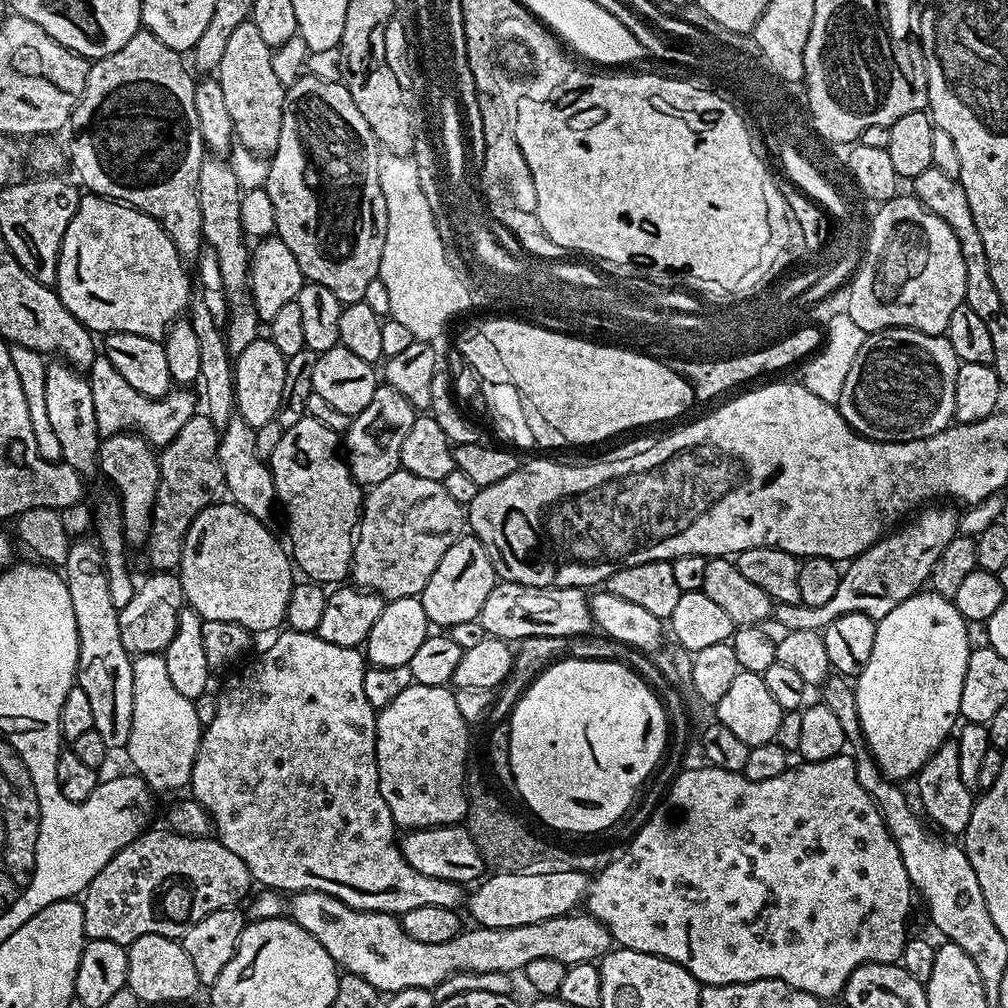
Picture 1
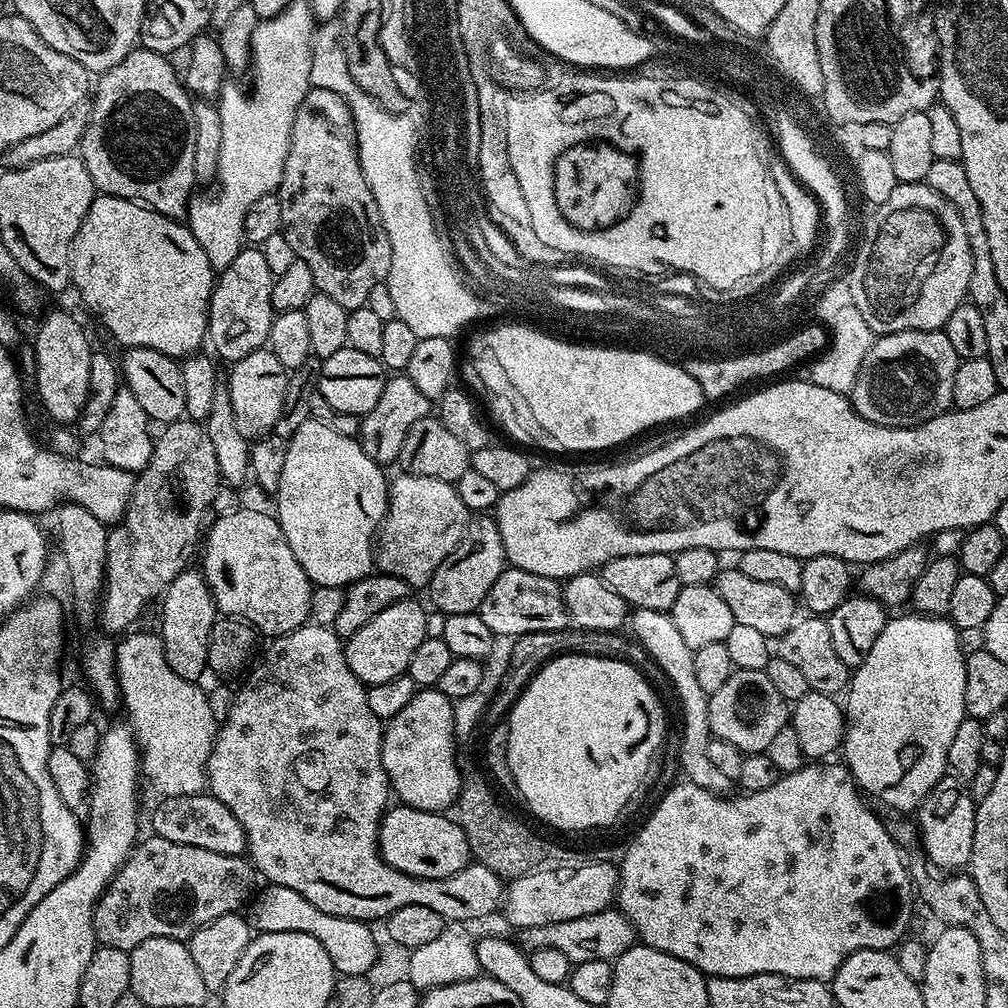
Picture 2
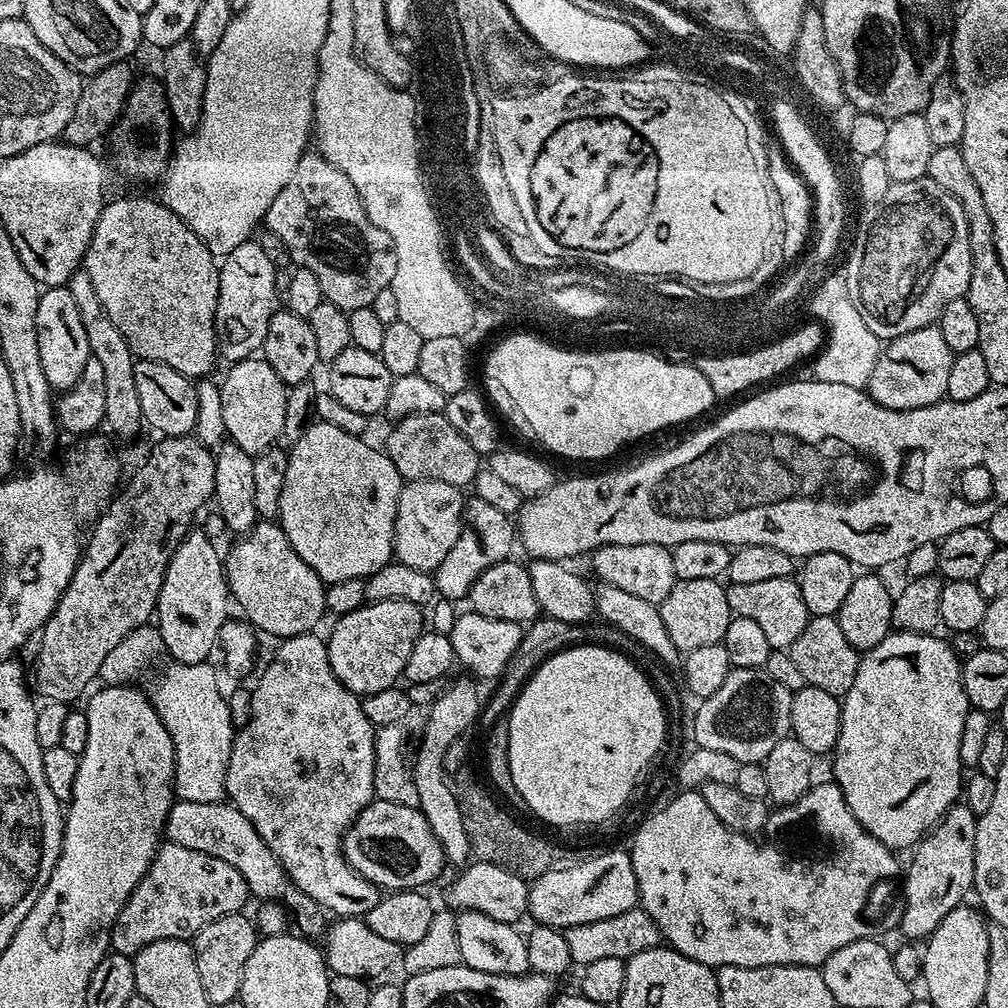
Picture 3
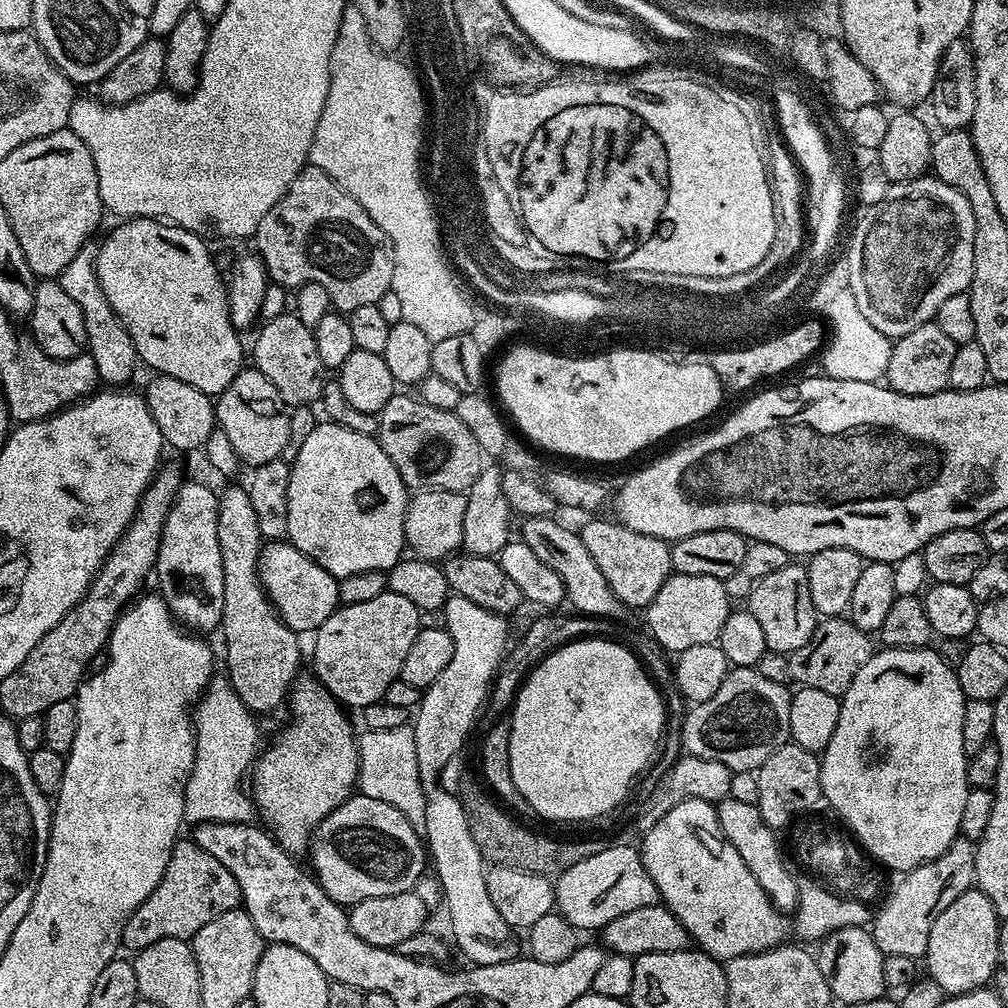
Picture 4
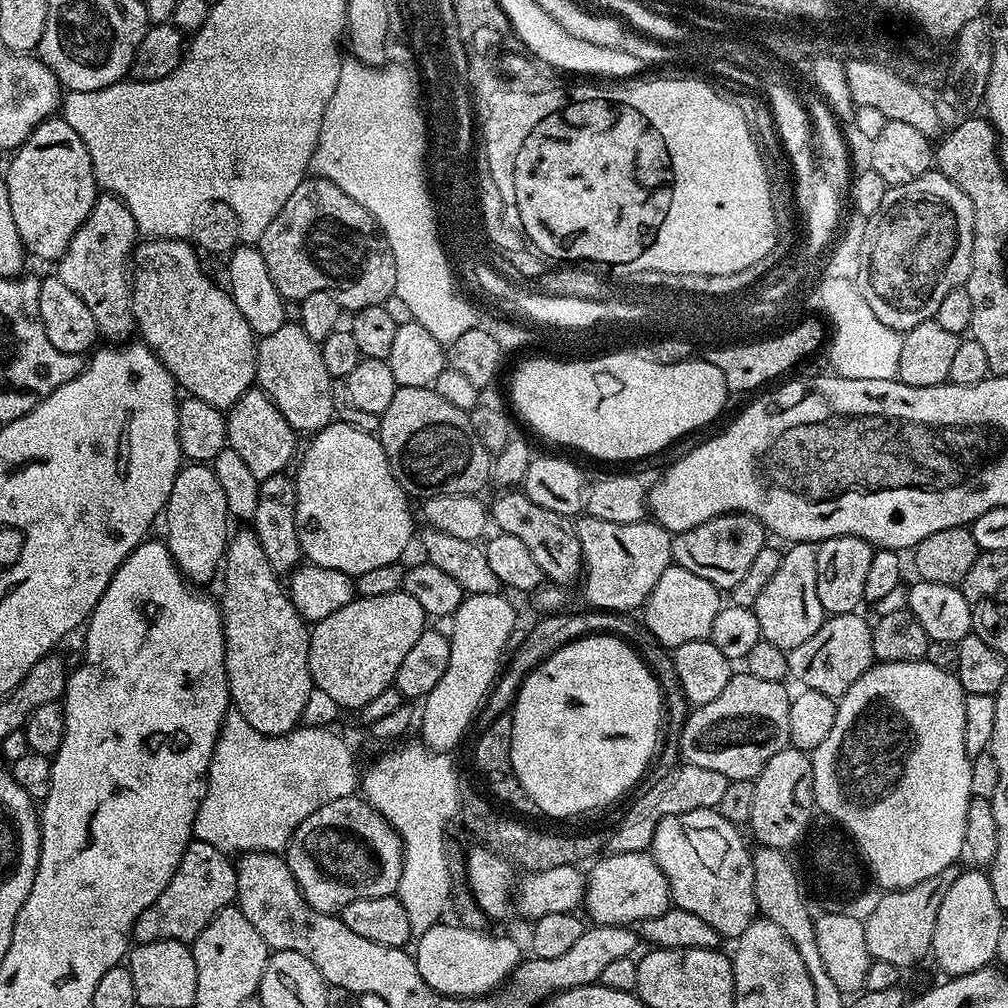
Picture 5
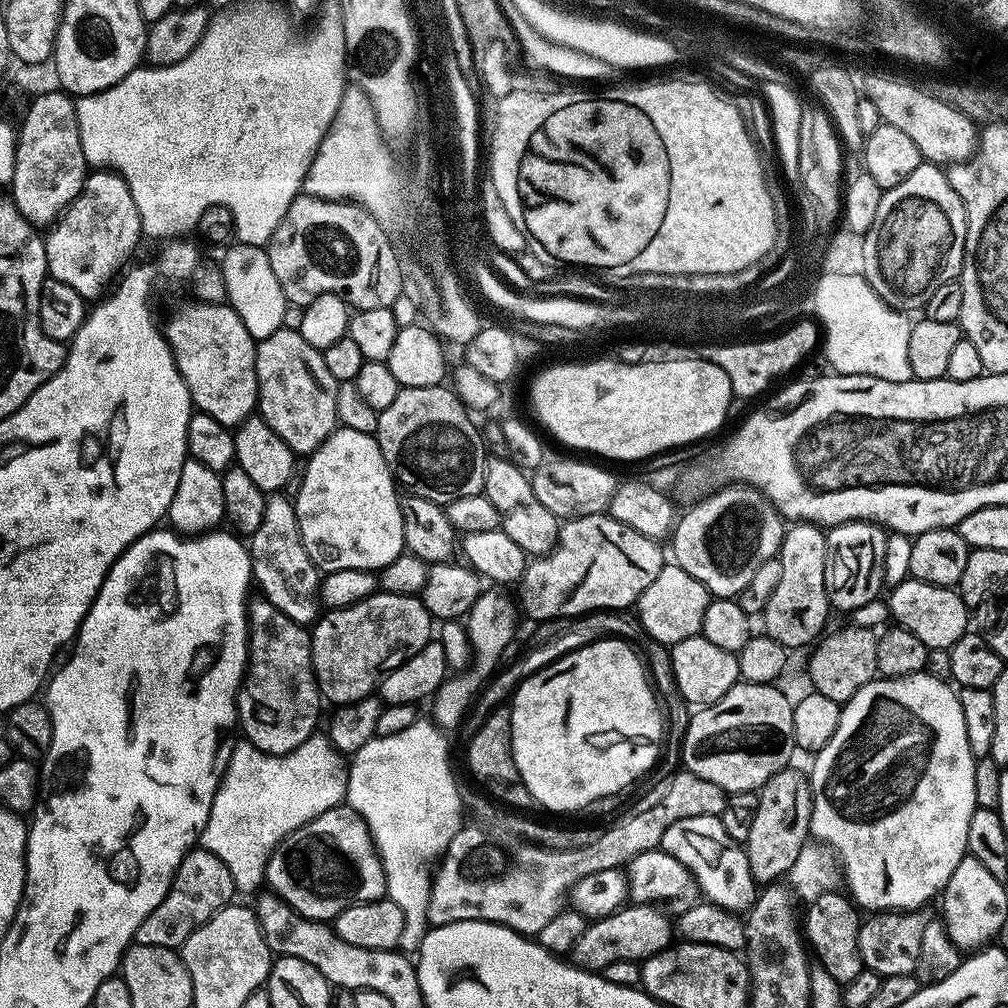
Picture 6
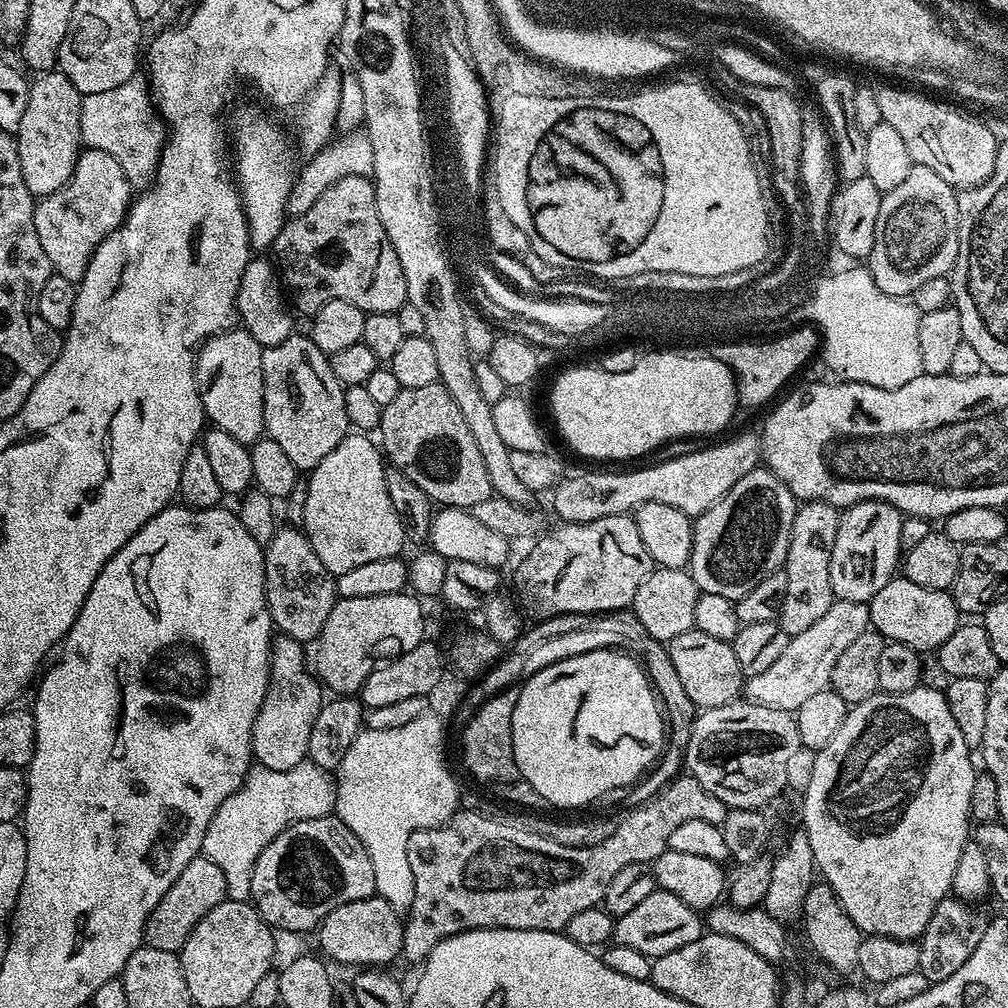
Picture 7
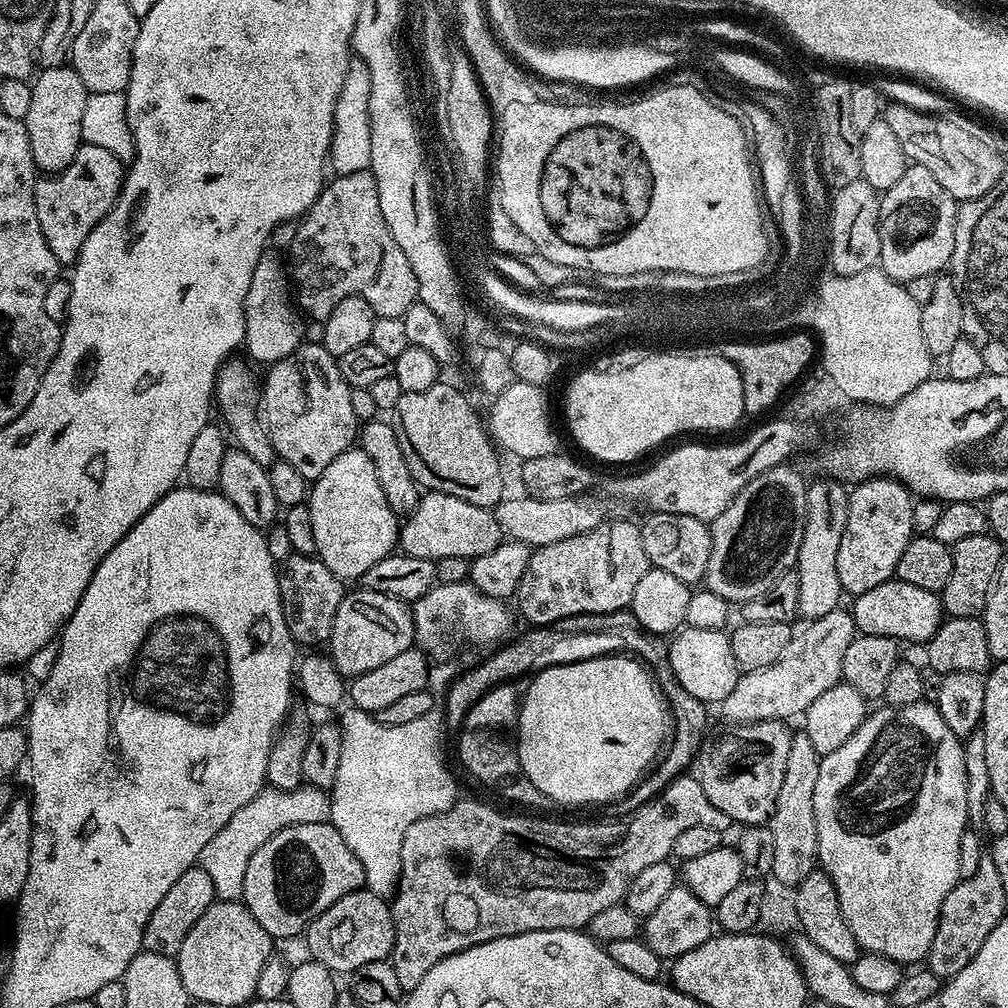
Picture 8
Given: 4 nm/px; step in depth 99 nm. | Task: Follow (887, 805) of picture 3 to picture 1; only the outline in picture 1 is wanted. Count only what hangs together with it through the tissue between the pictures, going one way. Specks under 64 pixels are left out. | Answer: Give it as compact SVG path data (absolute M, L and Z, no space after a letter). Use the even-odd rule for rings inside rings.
M931 590L916 592L876 621L870 662L855 677L854 687L868 751L882 774L893 782L911 781L919 774L961 719L962 682L969 654L967 624L949 597Z

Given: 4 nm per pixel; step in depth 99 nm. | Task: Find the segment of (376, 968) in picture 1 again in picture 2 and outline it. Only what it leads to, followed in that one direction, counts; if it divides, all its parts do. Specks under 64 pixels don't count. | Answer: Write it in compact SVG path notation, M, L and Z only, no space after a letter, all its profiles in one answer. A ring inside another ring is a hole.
M615 907L603 908L598 914L586 914L582 918L570 918L570 922L550 922L546 926L525 928L519 933L519 943L525 949L549 948L566 954L573 964L591 962L602 958L616 961L627 948L637 943L636 929L623 912Z

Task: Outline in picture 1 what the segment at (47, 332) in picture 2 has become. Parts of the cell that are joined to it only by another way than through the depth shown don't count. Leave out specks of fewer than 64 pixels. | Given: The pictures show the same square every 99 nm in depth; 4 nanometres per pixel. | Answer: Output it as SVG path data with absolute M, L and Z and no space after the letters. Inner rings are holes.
M56 358L48 365L46 382L48 383L46 386L46 415L50 418L50 427L54 429L58 443L62 445L63 463L77 468L81 476L85 478L97 475L102 437L98 434L98 422L94 422L94 394L90 390L85 373Z

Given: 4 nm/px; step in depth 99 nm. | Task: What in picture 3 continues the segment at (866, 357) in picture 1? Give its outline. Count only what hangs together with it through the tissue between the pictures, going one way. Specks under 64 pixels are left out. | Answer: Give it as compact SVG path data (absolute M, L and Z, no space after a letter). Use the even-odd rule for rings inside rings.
M936 326L893 336L883 345L878 362L874 362L874 374L870 374L866 391L874 402L878 402L878 406L886 406L890 410L918 410L922 406L936 404L948 395L946 381L950 379L953 355L950 346L946 346L946 338L942 338Z

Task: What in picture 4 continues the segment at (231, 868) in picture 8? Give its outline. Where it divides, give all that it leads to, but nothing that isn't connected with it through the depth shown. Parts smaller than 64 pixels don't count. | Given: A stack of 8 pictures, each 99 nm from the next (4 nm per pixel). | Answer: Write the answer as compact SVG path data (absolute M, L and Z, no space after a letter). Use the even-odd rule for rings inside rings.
M213 675L212 681L204 690L204 695L196 701L194 705L194 727L196 729L196 753L194 754L194 766L190 778L186 782L186 790L184 791L184 818L189 825L197 824L247 824L253 819L254 805L249 789L246 787L246 777L249 775L250 769L253 767L254 761L261 751L262 743L260 744L260 732L256 729L257 717L249 712L248 708L242 702L242 698L238 698L238 694L232 688L232 683L228 681L227 675Z

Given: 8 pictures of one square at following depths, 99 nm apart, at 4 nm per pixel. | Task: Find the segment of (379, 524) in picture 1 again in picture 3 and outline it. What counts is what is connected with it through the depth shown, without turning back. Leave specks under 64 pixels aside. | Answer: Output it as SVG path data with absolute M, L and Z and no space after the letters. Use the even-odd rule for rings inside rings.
M410 480L400 489L400 501L396 511L394 556L399 563L414 570L435 573L436 567L450 554L464 523L465 493L450 486L450 482Z

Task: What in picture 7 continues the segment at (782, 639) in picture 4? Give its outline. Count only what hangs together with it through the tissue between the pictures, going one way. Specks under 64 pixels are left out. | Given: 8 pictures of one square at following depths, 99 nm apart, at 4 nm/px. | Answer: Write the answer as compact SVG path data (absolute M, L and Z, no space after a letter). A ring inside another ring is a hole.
M821 500L801 503L794 514L794 526L790 530L790 550L784 559L782 571L786 574L786 602L778 623L791 638L807 630L826 610L834 597L830 586L830 550L834 550L834 538L838 535L841 509Z

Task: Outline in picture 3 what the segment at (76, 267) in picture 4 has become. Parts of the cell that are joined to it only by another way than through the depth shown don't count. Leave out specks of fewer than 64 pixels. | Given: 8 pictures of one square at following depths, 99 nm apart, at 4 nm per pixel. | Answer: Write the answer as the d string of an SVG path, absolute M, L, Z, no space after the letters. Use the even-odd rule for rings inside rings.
M75 272L66 287L74 294L74 306L78 306L78 318L82 318L82 326L86 326L86 342L90 342L90 350L98 363L102 365L106 385L106 414L104 424L120 440L132 440L139 434L144 424L142 406L138 406L138 386L134 383L134 366L136 357L132 355L126 338L122 338L122 330L110 322L106 310L102 310L102 302L98 302L98 294L94 294L94 286L90 282L90 274Z

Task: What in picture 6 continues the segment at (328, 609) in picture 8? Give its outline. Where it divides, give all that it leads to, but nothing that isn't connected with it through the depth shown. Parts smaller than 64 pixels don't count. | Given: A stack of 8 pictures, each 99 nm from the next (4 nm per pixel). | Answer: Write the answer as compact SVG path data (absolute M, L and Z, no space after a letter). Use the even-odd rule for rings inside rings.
M273 493L267 497L260 528L250 536L249 552L252 555L253 579L263 591L263 597L292 621L305 626L311 625L320 614L319 588L322 576L302 543L296 506L291 497L285 493Z

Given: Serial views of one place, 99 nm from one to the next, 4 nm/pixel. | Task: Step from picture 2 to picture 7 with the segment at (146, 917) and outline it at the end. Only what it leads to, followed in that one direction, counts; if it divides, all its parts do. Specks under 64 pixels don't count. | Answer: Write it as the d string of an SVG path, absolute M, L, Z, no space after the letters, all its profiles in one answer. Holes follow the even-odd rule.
M202 854L195 856L186 866L186 870L182 870L182 874L174 878L174 886L170 886L166 894L162 894L162 902L154 906L144 927L144 944L154 950L179 953L186 938L190 938L194 926L198 926L198 922L202 922L202 918L206 918L206 914L214 910L214 906L221 904L227 894L226 876L222 874L222 870L218 870L218 866L210 862L210 858Z

